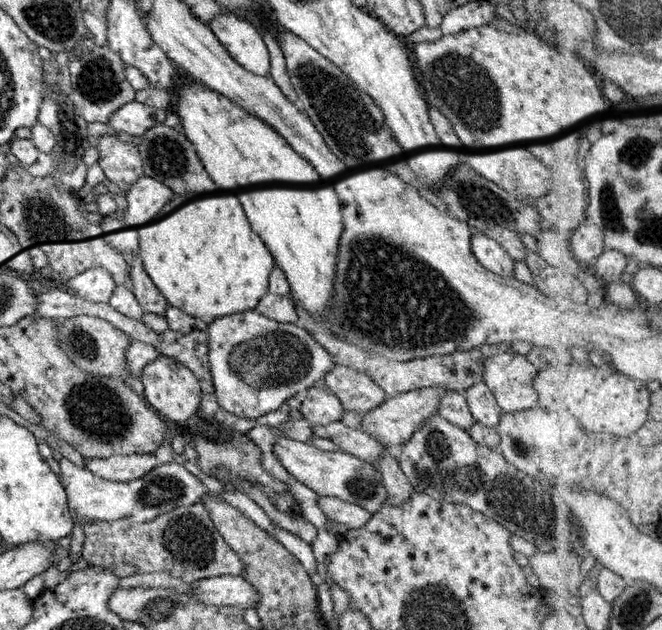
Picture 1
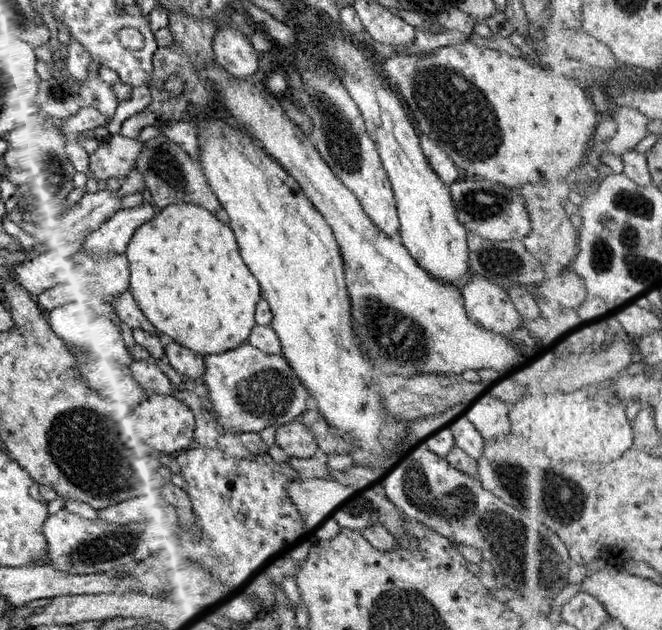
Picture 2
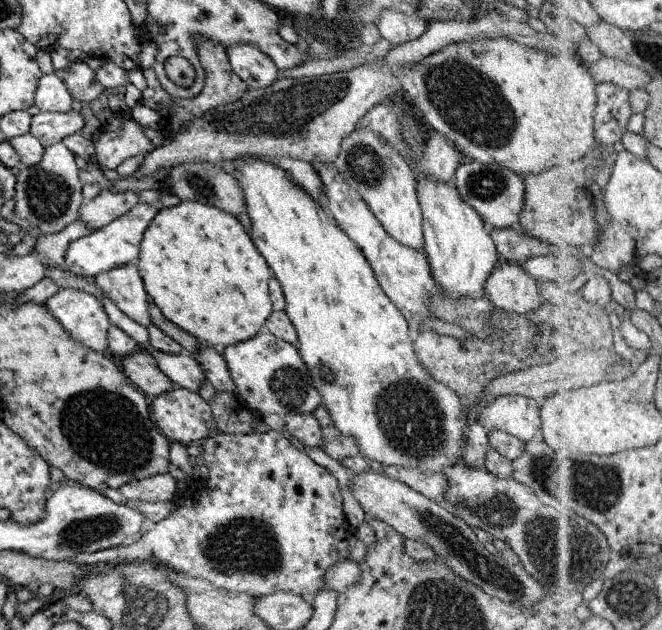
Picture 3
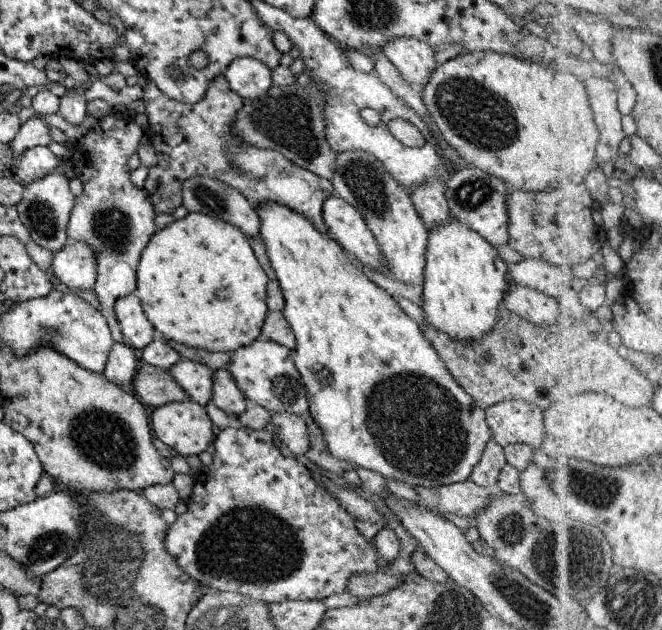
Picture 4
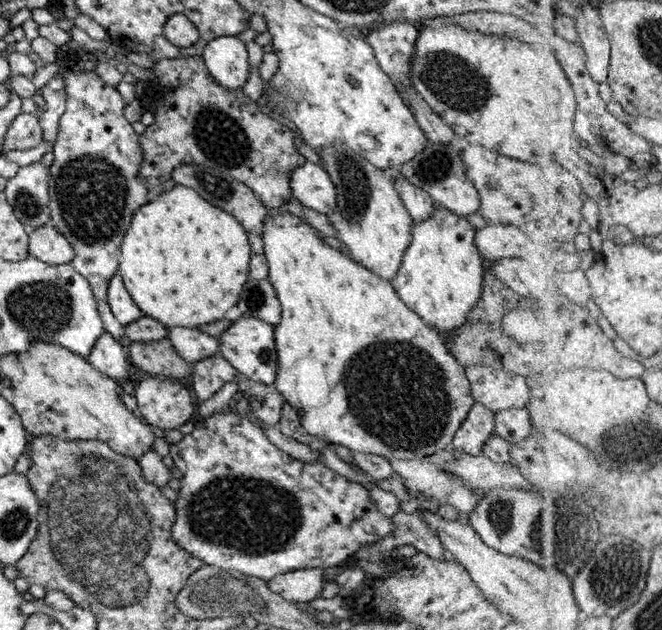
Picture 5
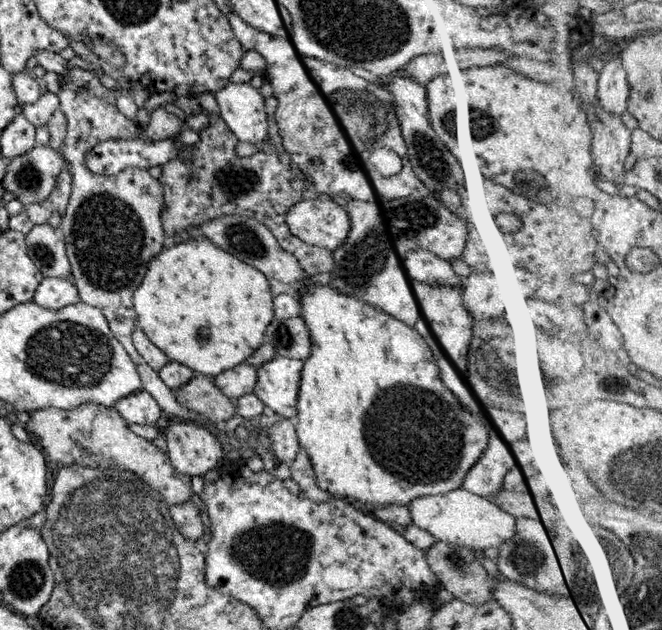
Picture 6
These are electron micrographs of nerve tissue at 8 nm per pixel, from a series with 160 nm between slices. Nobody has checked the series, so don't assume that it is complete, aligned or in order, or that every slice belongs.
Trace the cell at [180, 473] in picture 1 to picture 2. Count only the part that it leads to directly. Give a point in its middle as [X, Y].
[77, 546]

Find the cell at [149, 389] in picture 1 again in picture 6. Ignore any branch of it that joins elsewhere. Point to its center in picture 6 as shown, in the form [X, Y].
[193, 450]

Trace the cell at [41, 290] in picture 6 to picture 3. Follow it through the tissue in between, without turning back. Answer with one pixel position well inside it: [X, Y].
[117, 244]

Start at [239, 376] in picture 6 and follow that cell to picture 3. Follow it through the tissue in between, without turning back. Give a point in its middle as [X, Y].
[184, 372]

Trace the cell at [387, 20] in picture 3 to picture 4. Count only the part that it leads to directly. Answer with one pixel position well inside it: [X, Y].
[414, 61]

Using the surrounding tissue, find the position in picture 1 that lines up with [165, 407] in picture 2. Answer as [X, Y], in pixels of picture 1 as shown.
[180, 385]

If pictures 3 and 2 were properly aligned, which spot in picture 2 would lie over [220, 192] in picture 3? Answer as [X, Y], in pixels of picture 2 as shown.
[208, 204]

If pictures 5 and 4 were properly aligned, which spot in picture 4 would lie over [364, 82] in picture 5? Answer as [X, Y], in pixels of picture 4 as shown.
[382, 119]

